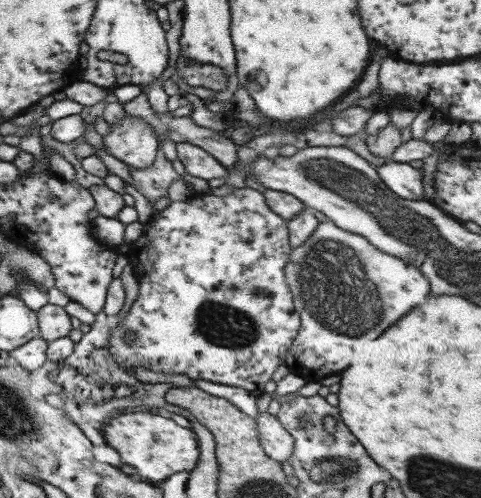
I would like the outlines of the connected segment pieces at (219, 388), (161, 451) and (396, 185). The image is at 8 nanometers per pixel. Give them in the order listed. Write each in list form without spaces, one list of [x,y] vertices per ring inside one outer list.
[[[197,380],[195,385],[210,395],[228,399],[241,412],[248,414],[250,418],[256,420],[260,416],[257,408],[257,397],[248,390],[244,390],[244,388],[216,384],[216,382],[210,382],[209,380]]]
[[[132,409],[106,422],[103,429],[106,443],[116,449],[122,464],[135,468],[145,480],[162,482],[174,472],[190,472],[198,464],[198,435],[164,416]]]
[[[392,160],[376,167],[376,172],[398,197],[408,200],[427,200],[424,195],[424,176],[421,169],[416,169],[409,163]]]

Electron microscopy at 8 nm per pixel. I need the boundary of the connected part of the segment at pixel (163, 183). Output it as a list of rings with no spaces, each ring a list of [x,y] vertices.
[[[154,128],[152,129],[158,141],[156,160],[150,168],[134,169],[131,172],[136,189],[151,202],[166,198],[170,184],[177,179],[182,179],[182,176],[172,166],[172,161],[166,158],[161,141],[158,138],[158,132]]]

